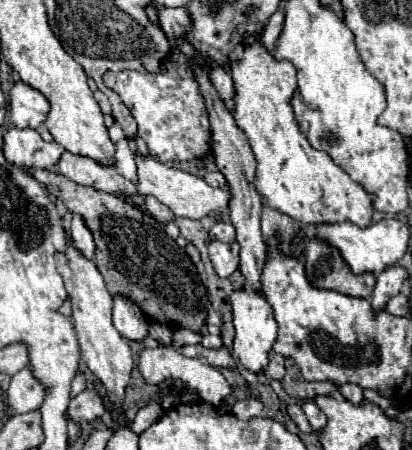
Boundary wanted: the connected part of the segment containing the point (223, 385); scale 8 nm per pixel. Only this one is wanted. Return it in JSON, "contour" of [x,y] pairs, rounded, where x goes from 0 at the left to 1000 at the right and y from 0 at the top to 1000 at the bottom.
{"contour":[[[362,773],[362,778],[347,778],[342,791],[337,791],[337,827],[347,831],[347,840],[367,853],[386,853],[396,849],[400,840],[434,840],[444,844],[444,853],[454,862],[468,862],[468,867],[483,867],[478,876],[488,876],[488,884],[517,902],[532,902],[532,893],[541,884],[551,884],[561,876],[561,858],[551,853],[551,844],[507,809],[493,809],[488,800],[478,796],[454,796],[434,782],[425,782],[420,773]]]}

